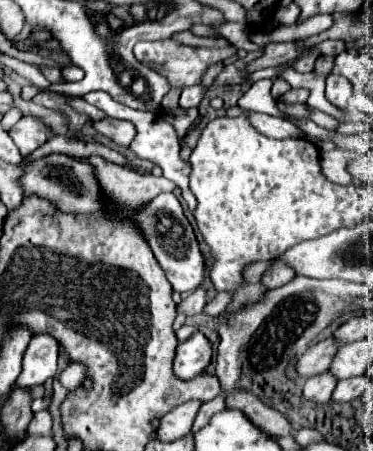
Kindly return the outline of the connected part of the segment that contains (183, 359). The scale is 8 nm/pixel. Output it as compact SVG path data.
M196 331L188 341L178 343L174 357L174 375L180 379L194 379L208 367L210 357L210 341L200 331Z

